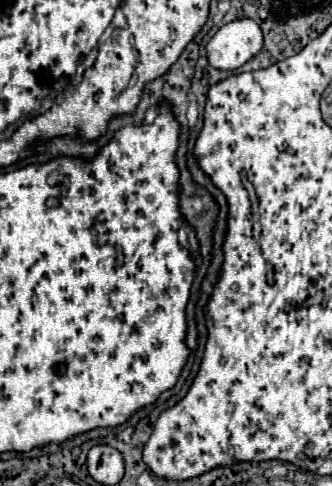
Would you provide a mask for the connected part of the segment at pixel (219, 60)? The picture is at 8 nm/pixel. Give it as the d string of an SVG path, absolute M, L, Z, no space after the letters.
M244 17L218 29L206 45L206 57L214 69L232 71L250 61L260 49L262 31L256 21Z

